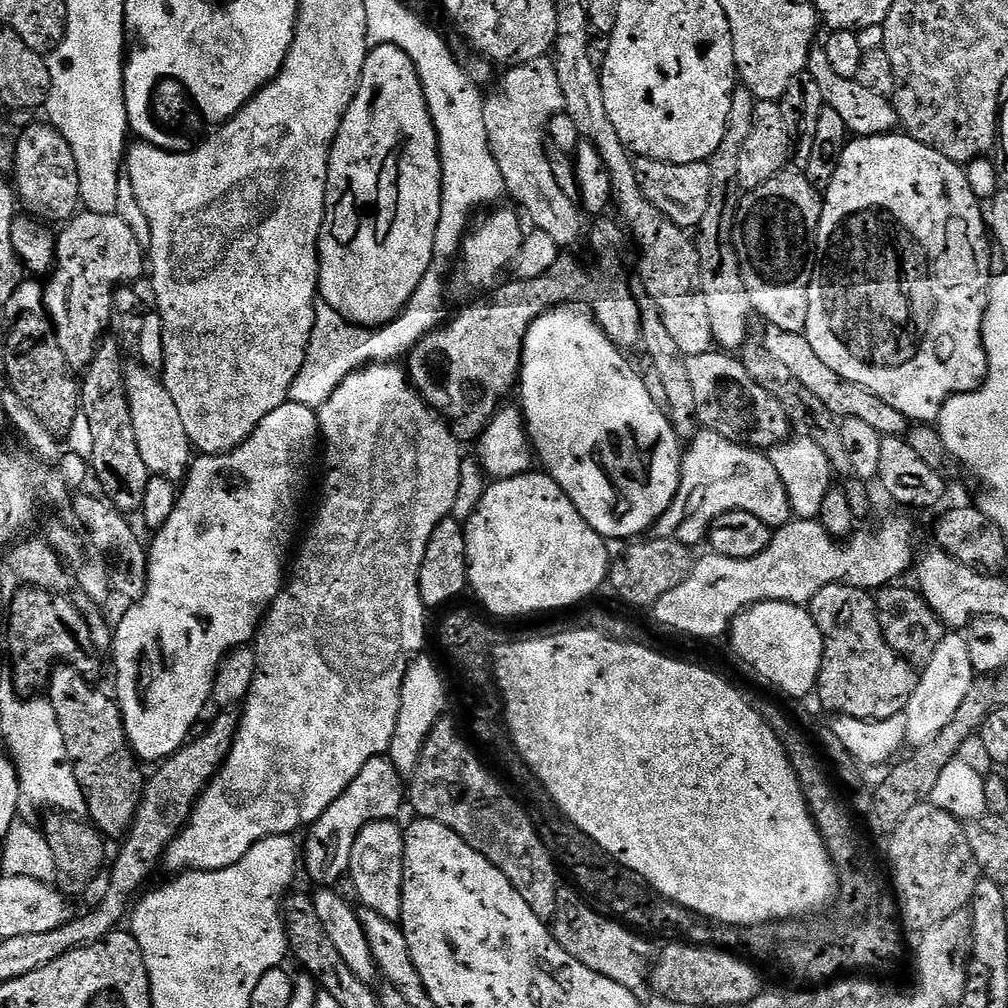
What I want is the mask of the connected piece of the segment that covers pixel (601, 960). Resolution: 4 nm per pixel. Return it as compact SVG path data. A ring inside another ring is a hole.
M560 886L557 890L557 909L550 927L552 937L566 954L570 954L570 958L578 958L582 966L590 966L590 970L610 978L610 982L618 982L618 986L626 986L626 990L643 993L644 983L648 980L648 963L654 960L654 948L652 952L643 935L617 920L608 919L568 886Z

